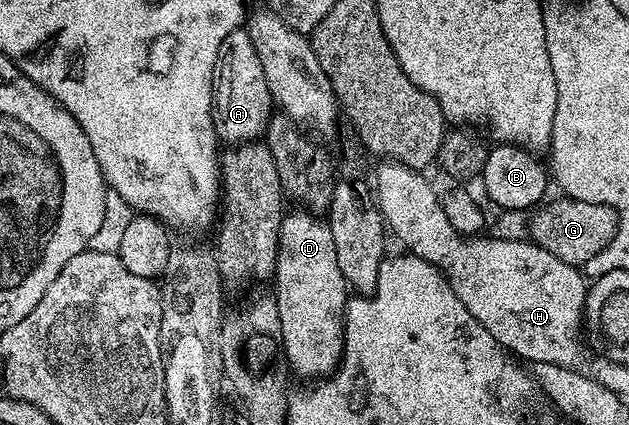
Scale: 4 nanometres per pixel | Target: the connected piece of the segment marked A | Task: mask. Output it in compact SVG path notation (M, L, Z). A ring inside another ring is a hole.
M239 27L233 29L226 36L224 43L220 43L220 56L218 58L218 67L216 70L216 80L214 82L214 130L218 136L219 142L225 143L227 146L245 145L248 141L259 140L266 132L266 124L270 122L272 116L272 102L270 92L268 91L268 79L264 79L264 67L260 67L260 58L256 56L256 47L252 47L252 39L246 34L245 28Z

